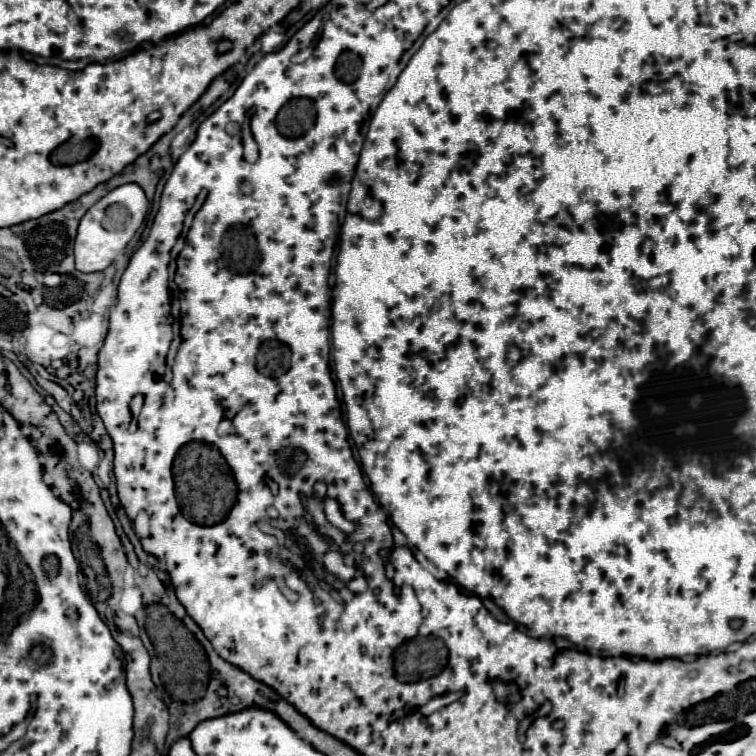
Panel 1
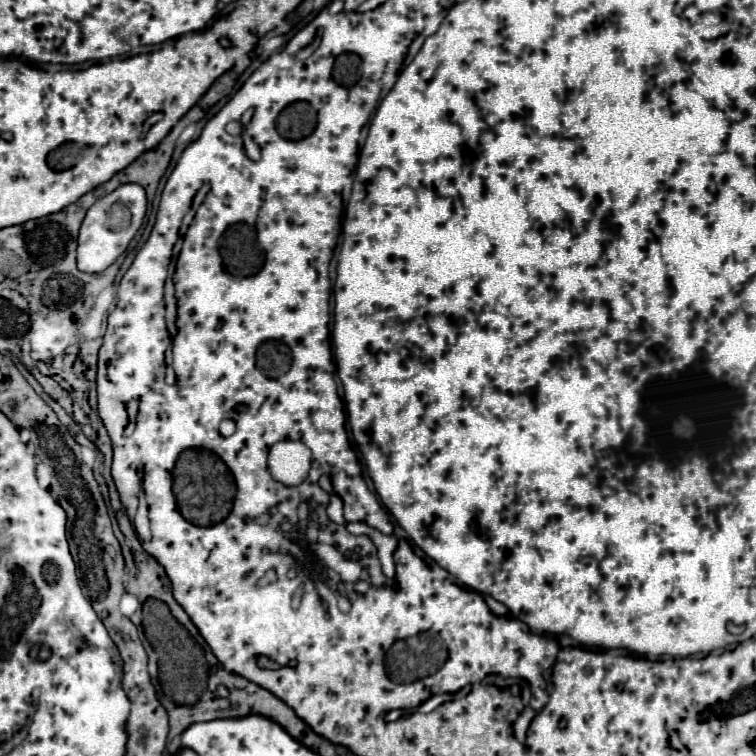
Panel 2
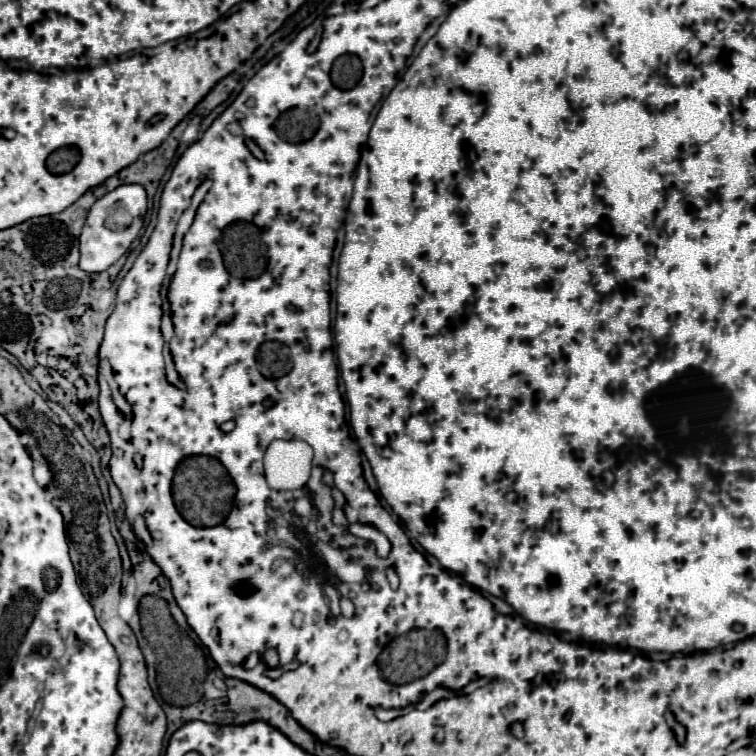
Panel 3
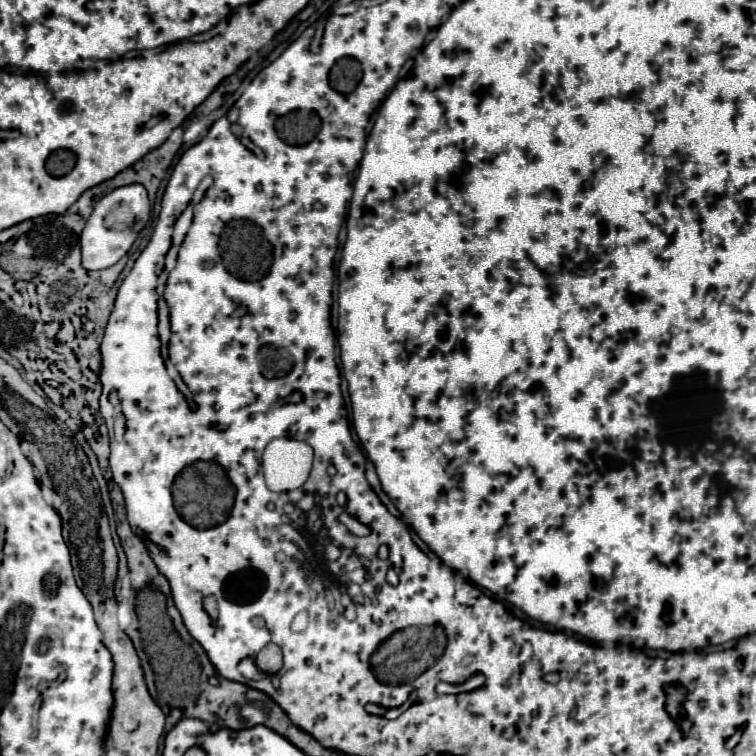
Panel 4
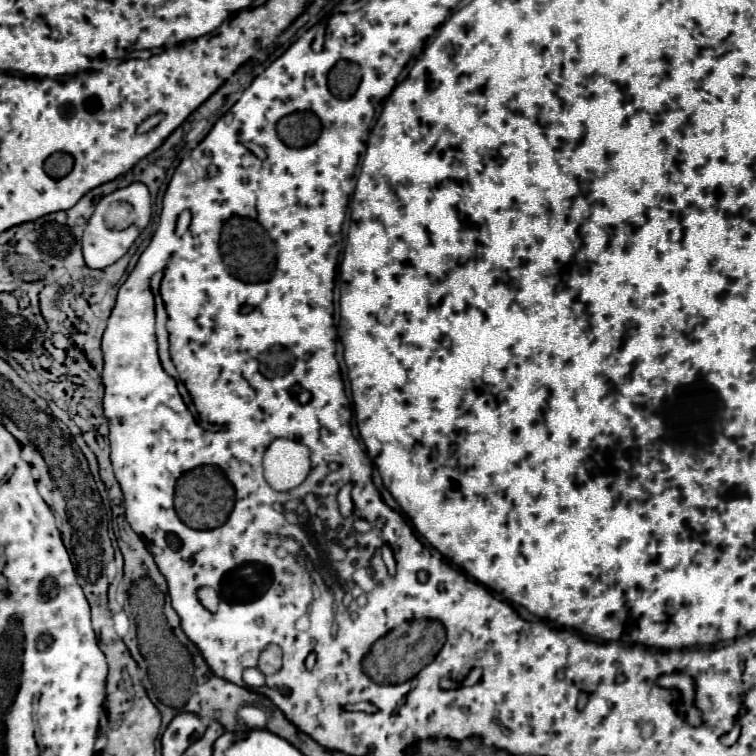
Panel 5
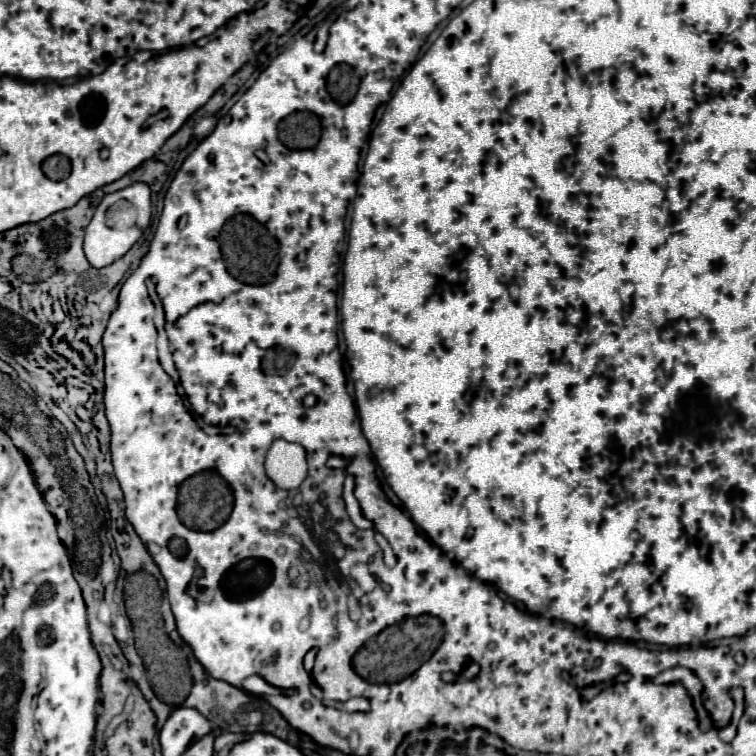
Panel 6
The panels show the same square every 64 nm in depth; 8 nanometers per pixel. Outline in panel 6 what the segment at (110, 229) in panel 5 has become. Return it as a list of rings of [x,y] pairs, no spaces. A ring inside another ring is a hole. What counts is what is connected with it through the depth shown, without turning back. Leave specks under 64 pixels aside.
[[[144,182],[106,194],[98,204],[88,228],[84,230],[84,254],[94,268],[104,268],[122,258],[130,246],[142,236],[142,228],[150,222],[150,188]]]

